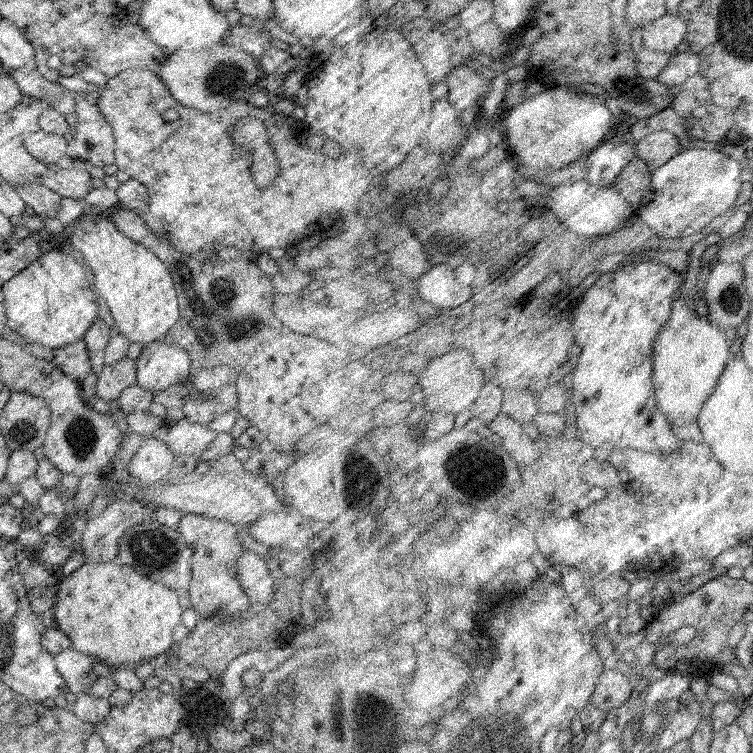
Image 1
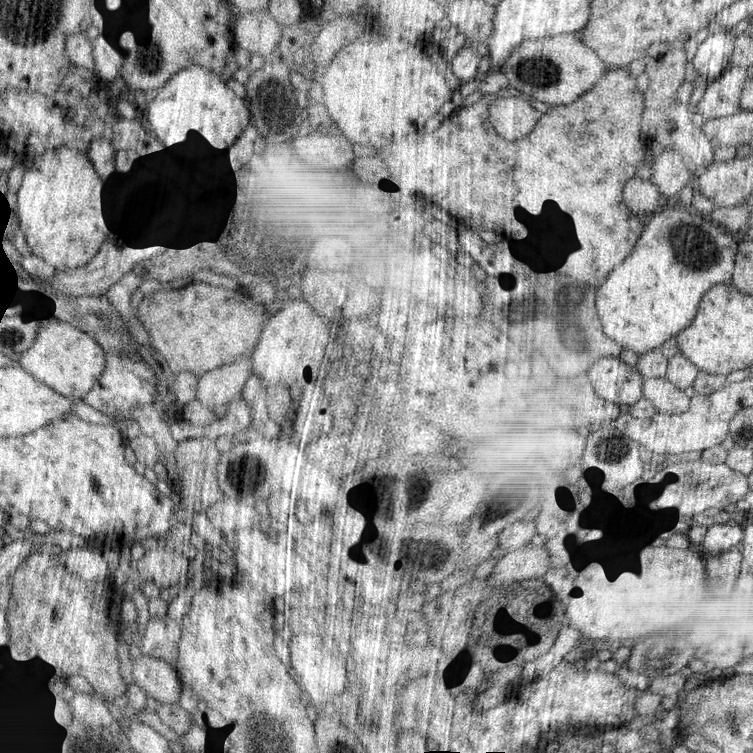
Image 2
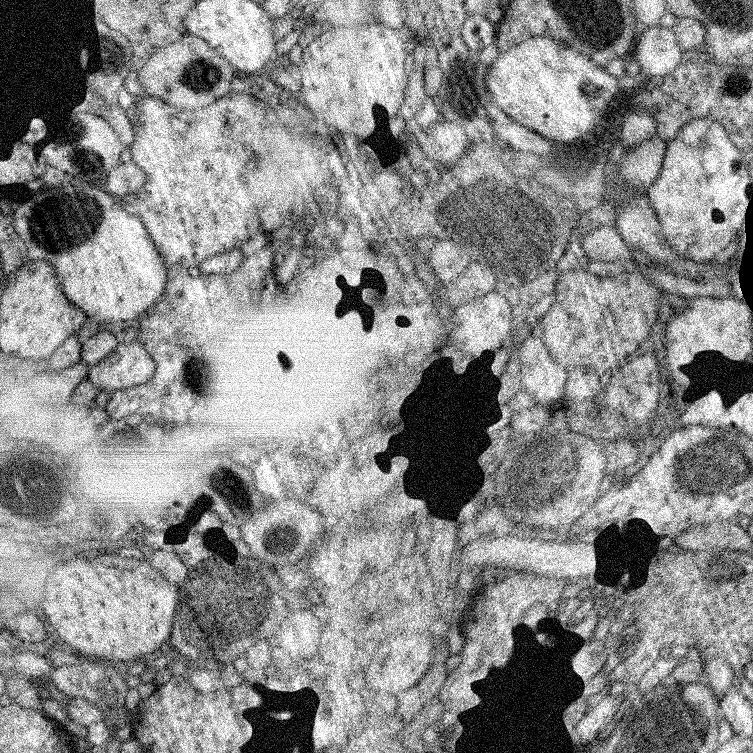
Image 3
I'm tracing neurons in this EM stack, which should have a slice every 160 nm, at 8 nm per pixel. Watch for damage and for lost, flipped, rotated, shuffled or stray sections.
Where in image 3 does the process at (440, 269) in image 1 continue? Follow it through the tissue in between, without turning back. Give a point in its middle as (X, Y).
(448, 260)

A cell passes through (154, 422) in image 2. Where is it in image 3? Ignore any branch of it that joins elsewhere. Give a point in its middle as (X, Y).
(635, 392)

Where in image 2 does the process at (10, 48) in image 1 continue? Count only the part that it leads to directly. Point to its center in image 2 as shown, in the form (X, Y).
(715, 54)

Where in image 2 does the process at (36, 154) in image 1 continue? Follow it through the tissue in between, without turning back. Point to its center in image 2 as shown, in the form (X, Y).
(744, 128)

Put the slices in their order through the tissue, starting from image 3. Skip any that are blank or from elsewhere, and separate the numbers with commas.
3, 2, 1

